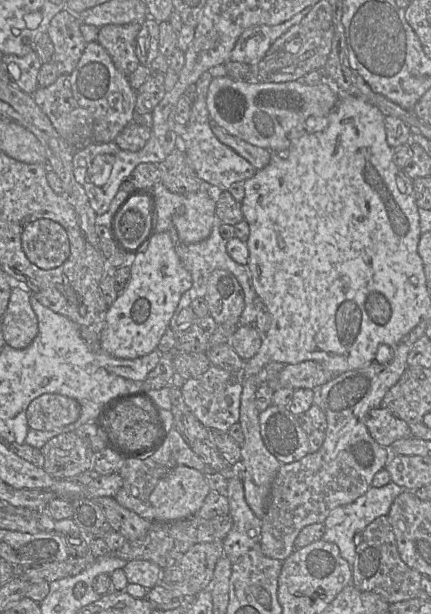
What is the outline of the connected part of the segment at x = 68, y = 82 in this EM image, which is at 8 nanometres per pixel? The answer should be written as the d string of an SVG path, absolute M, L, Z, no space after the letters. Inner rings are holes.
M98 41L87 43L76 68L70 74L59 75L48 87L38 87L33 99L58 134L75 151L91 143L114 141L128 124L139 119L135 114L136 91Z

